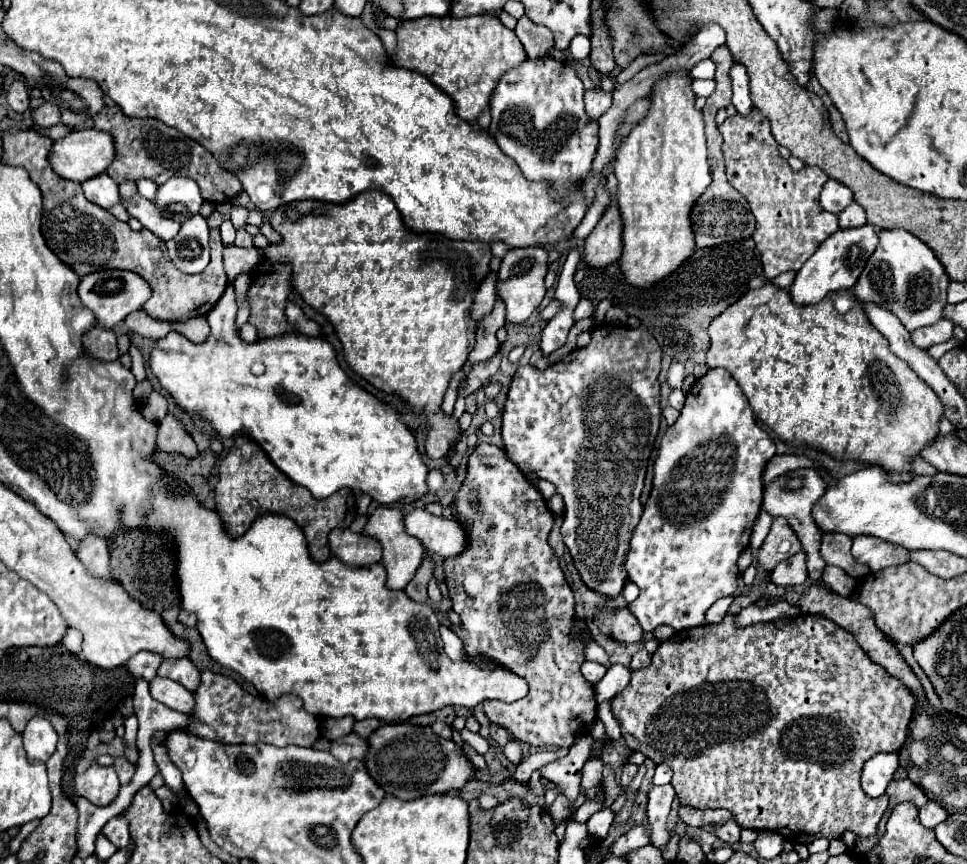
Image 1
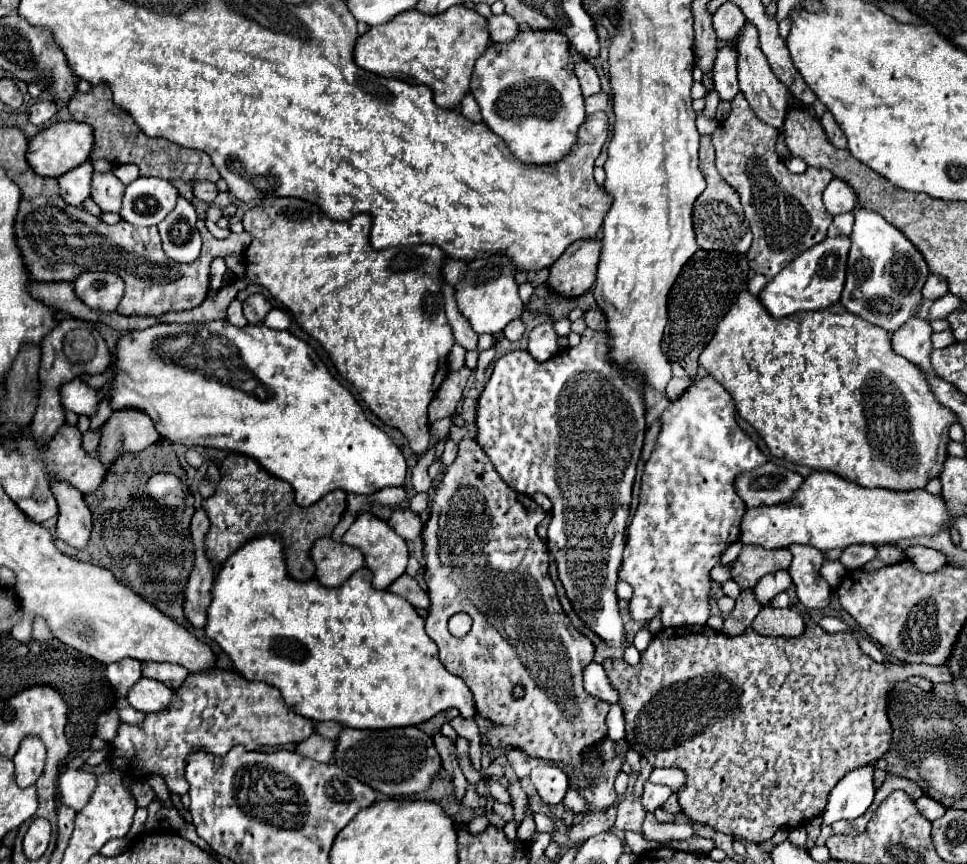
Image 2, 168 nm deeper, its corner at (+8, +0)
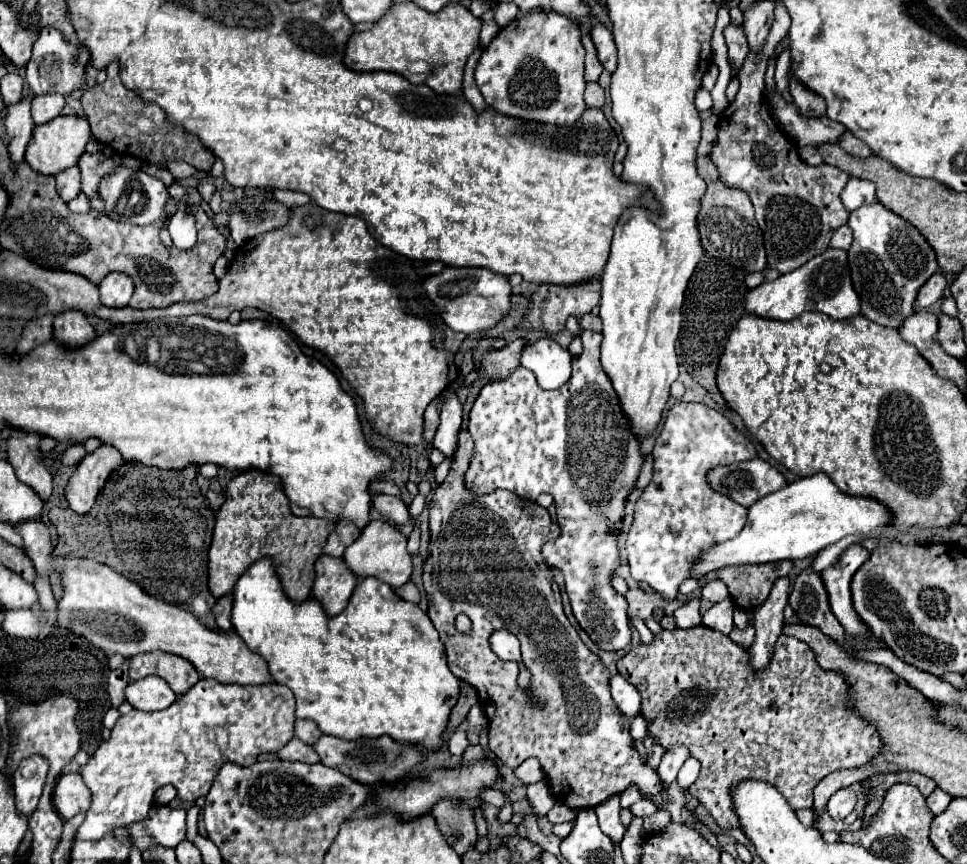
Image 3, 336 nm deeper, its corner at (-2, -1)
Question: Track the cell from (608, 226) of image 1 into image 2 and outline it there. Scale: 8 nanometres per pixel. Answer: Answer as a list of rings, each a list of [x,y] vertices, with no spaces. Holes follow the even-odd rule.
[[[600,239],[574,243],[552,267],[546,285],[562,297],[582,297],[596,281]]]

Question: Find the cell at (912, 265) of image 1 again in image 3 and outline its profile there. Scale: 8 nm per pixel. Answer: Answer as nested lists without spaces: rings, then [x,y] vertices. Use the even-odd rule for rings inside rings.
[[[880,202],[854,210],[848,218],[848,226],[854,232],[848,262],[854,290],[860,296],[862,316],[882,326],[900,328],[902,322],[914,314],[918,290],[938,272],[932,246],[912,224],[886,210]]]

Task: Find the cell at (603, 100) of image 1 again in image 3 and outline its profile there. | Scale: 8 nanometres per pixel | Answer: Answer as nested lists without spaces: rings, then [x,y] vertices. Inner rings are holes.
[[[582,36],[582,44],[584,44],[584,48],[586,48],[586,72],[584,72],[586,82],[598,82],[598,78],[600,78],[600,74],[602,74],[604,68],[602,68],[602,64],[598,62],[596,48],[594,48],[590,36]]]

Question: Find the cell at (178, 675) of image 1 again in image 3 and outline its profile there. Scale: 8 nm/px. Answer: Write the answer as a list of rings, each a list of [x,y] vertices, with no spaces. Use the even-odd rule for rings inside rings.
[[[152,652],[152,654],[138,654],[130,658],[130,678],[138,680],[148,674],[156,674],[164,678],[170,688],[180,696],[188,688],[192,688],[200,676],[194,670],[194,666],[174,654],[164,654],[164,652]]]

